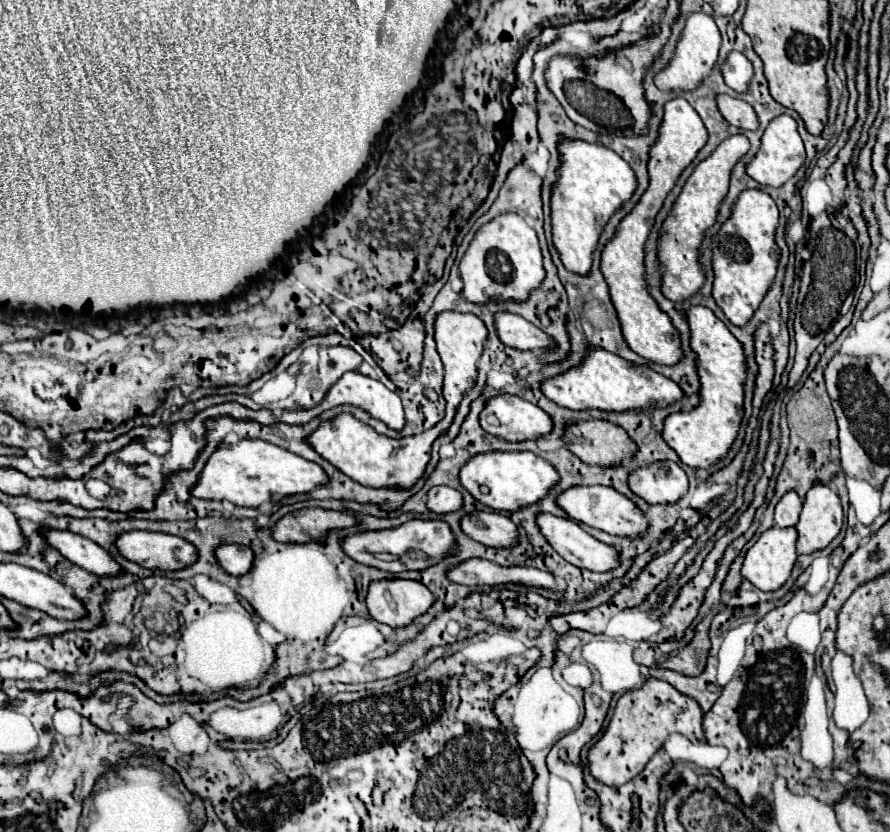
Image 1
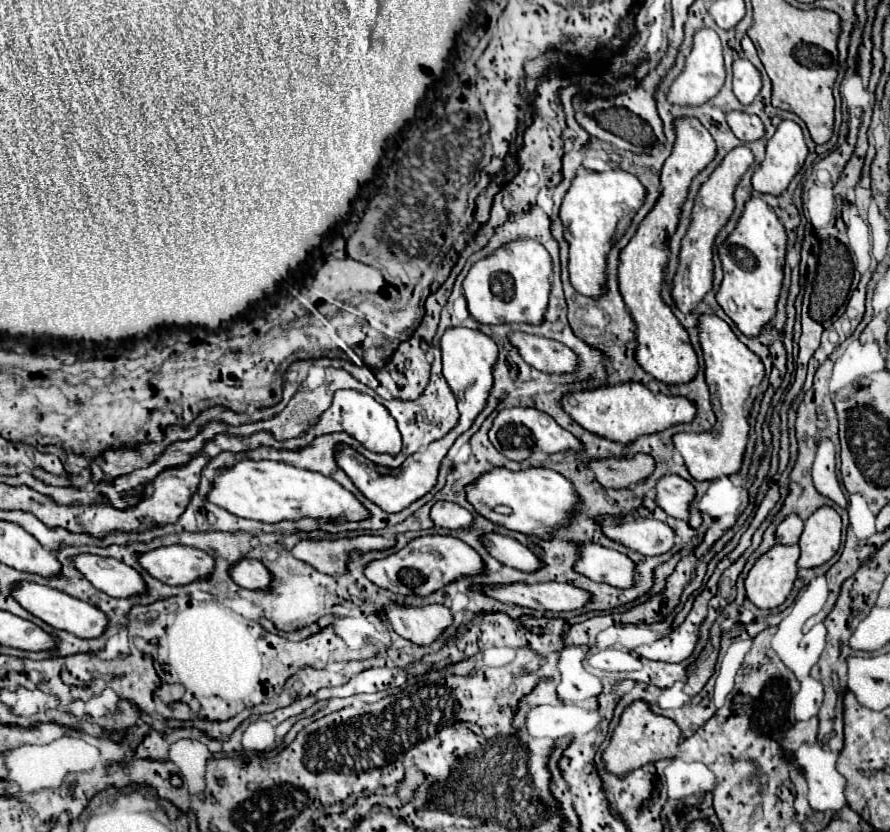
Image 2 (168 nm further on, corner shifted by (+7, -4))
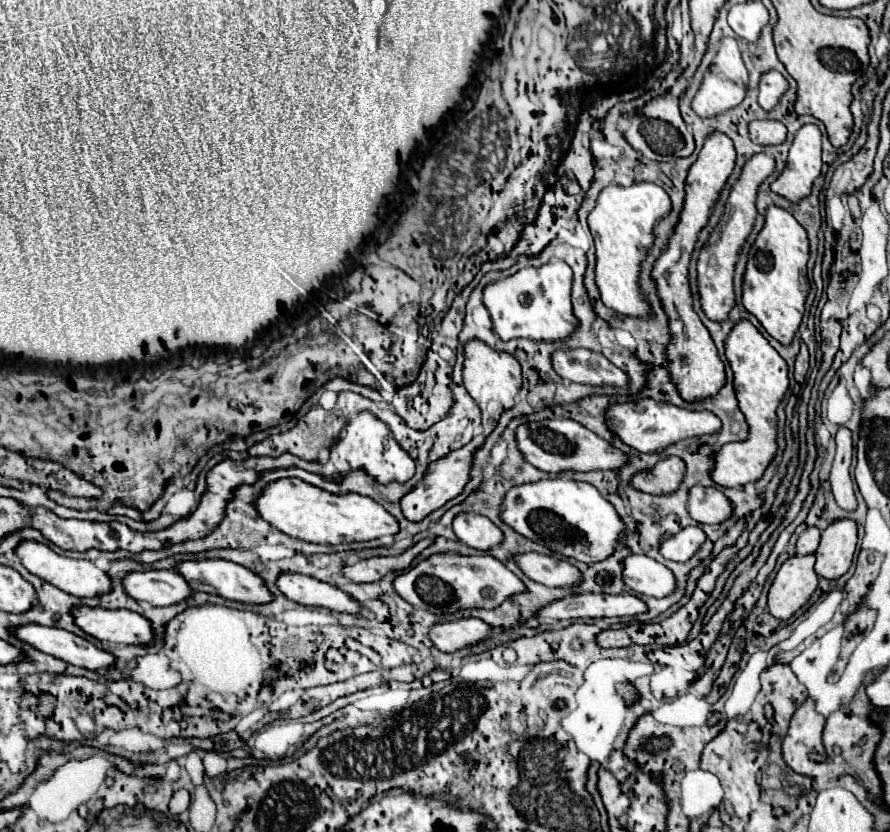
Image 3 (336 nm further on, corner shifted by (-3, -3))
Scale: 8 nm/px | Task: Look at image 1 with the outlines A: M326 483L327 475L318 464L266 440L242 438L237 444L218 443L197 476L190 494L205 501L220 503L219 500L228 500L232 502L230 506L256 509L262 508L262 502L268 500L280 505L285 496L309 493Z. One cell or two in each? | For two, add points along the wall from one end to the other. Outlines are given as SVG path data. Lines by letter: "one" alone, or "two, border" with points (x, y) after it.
A: one

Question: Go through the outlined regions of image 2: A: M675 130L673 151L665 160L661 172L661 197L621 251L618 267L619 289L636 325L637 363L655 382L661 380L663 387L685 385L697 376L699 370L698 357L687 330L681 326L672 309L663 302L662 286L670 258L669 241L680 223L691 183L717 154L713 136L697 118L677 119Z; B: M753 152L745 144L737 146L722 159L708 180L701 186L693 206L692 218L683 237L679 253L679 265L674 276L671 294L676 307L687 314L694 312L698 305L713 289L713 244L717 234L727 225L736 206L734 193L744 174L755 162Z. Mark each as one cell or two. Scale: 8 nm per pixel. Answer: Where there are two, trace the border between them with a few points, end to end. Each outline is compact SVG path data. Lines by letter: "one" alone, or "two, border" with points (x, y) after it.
A: one
B: one

